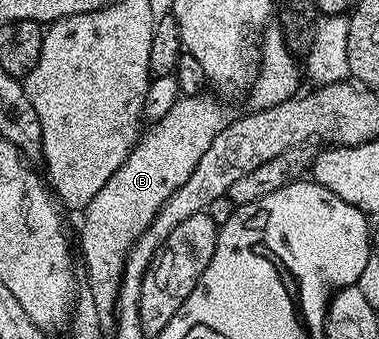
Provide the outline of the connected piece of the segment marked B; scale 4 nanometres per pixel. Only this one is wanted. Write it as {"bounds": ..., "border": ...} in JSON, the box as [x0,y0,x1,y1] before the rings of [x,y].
{"bounds":[78,93,226,317],"border":[[[201,93],[199,95],[185,95],[178,98],[176,104],[170,109],[168,113],[161,120],[153,122],[141,134],[140,138],[136,140],[136,146],[133,147],[132,152],[126,157],[126,161],[122,161],[122,165],[118,165],[118,173],[114,173],[114,177],[110,177],[110,181],[106,181],[106,185],[102,185],[102,189],[98,189],[98,194],[95,195],[94,201],[90,201],[90,205],[85,207],[82,212],[84,224],[80,227],[80,247],[78,243],[78,251],[84,254],[84,271],[88,274],[87,286],[90,288],[94,301],[98,305],[101,316],[108,317],[115,312],[116,309],[116,295],[120,292],[120,274],[124,271],[124,256],[127,255],[128,250],[134,245],[136,238],[142,234],[150,225],[150,221],[154,219],[158,213],[158,209],[170,197],[170,193],[174,193],[178,189],[178,185],[182,185],[189,179],[190,173],[194,173],[194,165],[198,165],[198,161],[202,158],[202,153],[206,153],[206,149],[210,149],[210,141],[214,141],[214,137],[218,137],[218,133],[224,127],[226,116],[224,116],[224,107],[209,93]]]}

